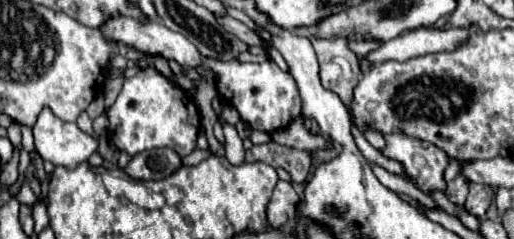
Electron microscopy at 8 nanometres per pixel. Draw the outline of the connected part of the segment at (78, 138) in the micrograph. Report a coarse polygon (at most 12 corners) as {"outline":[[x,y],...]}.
{"outline":[[47,108],[33,136],[39,156],[77,168],[97,150],[93,136]]}

